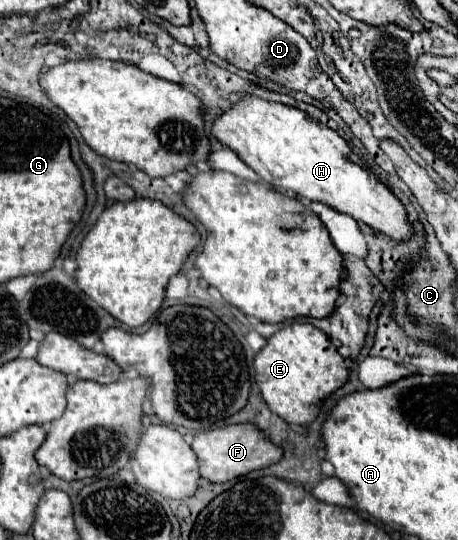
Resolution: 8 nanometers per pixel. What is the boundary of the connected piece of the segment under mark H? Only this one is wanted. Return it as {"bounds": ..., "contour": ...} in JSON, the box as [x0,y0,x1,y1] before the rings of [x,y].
{"bounds":[210,93,410,239],"contour":[[[242,93],[238,101],[232,101],[226,109],[222,109],[210,131],[274,189],[288,189],[304,199],[326,203],[388,235],[390,239],[410,235],[406,211],[390,189],[384,187],[374,173],[362,167],[360,157],[336,131],[306,115],[298,107]]]}

